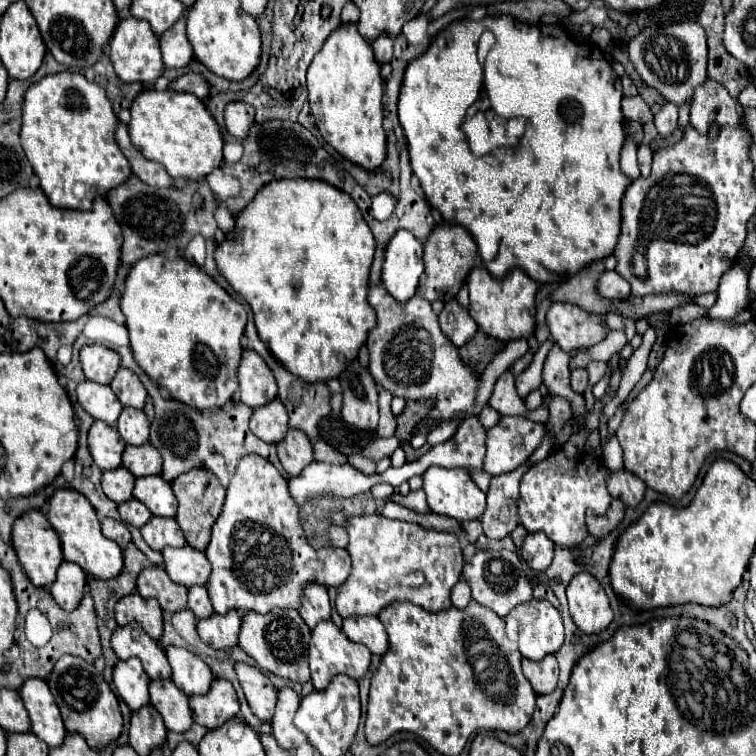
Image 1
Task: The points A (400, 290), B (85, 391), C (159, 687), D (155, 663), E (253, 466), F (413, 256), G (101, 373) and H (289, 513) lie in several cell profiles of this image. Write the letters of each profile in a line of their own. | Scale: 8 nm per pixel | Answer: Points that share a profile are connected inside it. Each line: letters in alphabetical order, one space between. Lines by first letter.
A F
B
C
D
E H
G

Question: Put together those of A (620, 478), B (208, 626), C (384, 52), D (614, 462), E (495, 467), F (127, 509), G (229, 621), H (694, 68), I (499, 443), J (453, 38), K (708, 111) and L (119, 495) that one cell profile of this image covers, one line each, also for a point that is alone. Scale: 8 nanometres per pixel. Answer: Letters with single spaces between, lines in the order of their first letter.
A
B G
C
D
E I
F
H
J
K
L

